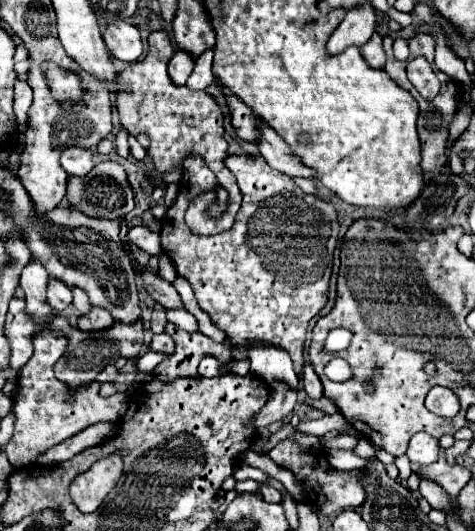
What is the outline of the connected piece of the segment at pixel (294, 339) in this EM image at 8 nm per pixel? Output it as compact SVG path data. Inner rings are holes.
M231 155L225 159L225 165L237 177L237 185L243 193L243 205L235 219L235 229L213 235L199 237L189 231L185 225L183 213L189 207L191 199L177 199L161 219L161 247L163 253L175 263L177 273L185 277L197 297L199 307L211 317L213 325L225 331L231 347L249 349L255 345L265 347L281 347L291 359L295 373L303 373L305 357L305 333L309 321L325 307L331 267L333 267L333 251L339 235L337 211L331 203L303 193L293 179L285 173L271 169L261 155Z

